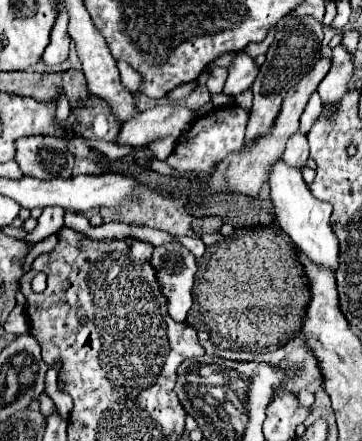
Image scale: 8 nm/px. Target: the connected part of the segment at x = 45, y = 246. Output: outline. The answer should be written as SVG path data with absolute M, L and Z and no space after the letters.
M53 234L43 241L35 244L33 249L27 255L27 259L25 260L25 265L23 266L25 269L25 273L29 271L33 261L40 255L46 252L50 252L57 244L58 237L57 234Z

